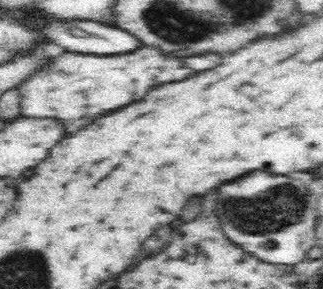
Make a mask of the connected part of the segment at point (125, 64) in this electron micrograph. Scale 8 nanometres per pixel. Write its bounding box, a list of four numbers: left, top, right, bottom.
[20,48,196,132]

